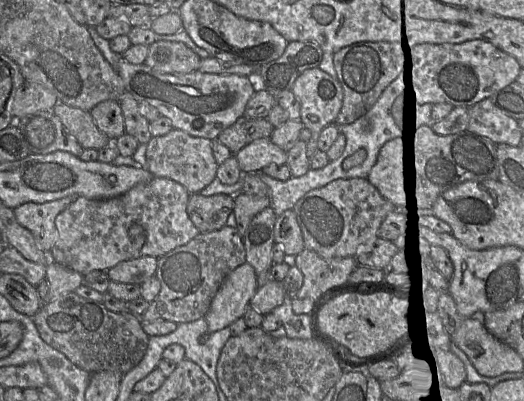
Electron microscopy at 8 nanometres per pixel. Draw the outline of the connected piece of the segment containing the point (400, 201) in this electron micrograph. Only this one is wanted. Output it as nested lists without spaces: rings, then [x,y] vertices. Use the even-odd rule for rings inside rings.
[[[403,138],[387,141],[381,147],[367,180],[395,208],[416,205],[411,142]]]

